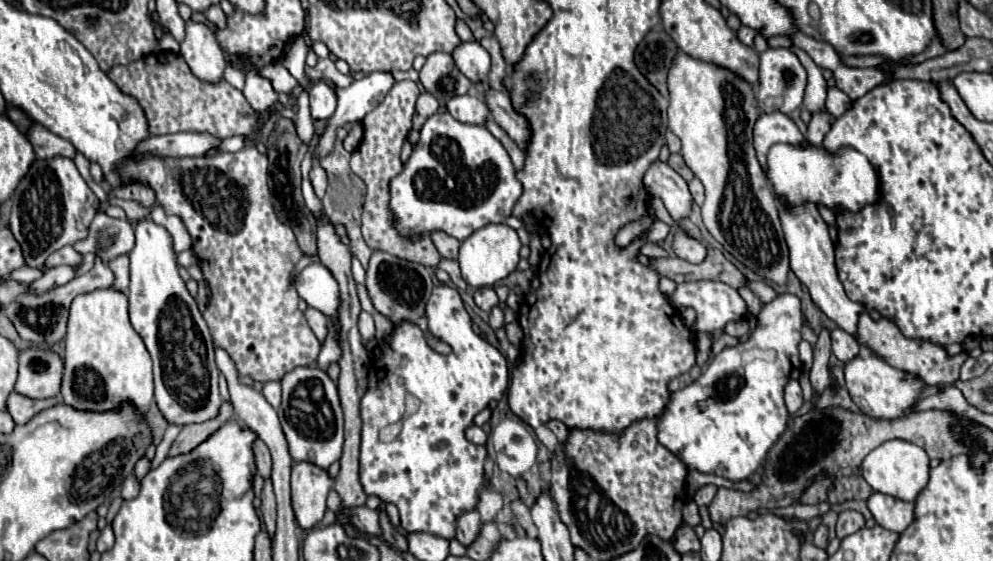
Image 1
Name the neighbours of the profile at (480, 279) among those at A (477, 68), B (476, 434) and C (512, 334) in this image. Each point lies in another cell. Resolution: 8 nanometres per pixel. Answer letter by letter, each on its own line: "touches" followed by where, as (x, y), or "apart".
A: apart
B: apart
C: apart

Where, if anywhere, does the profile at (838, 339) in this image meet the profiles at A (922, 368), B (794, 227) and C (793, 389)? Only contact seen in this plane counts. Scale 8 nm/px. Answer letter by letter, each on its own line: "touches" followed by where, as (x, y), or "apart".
A: touches (858, 342)
B: touches (846, 331)
C: apart

